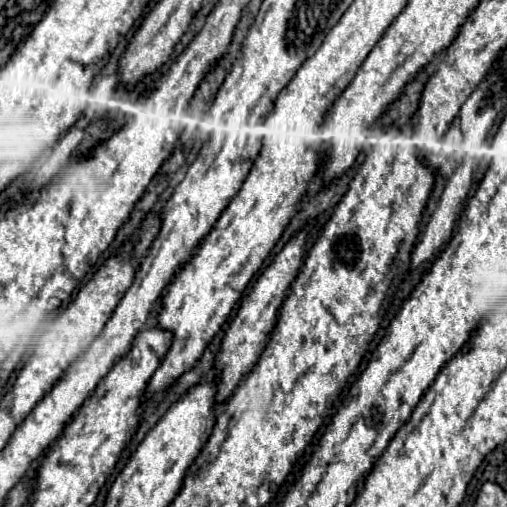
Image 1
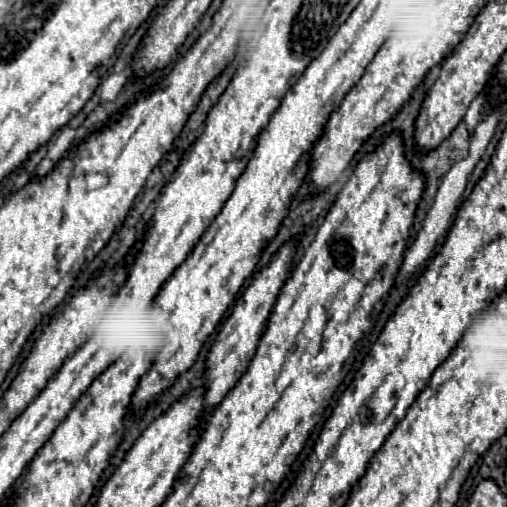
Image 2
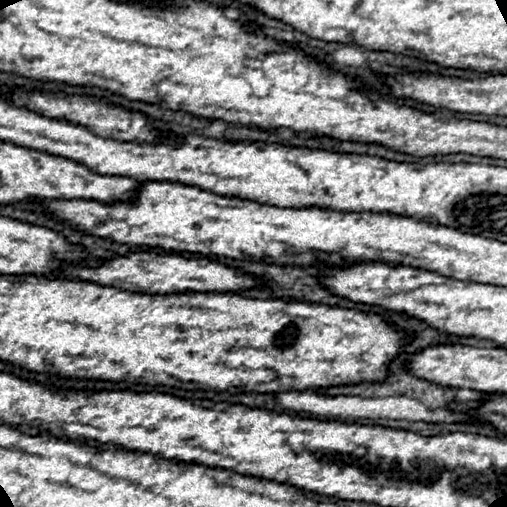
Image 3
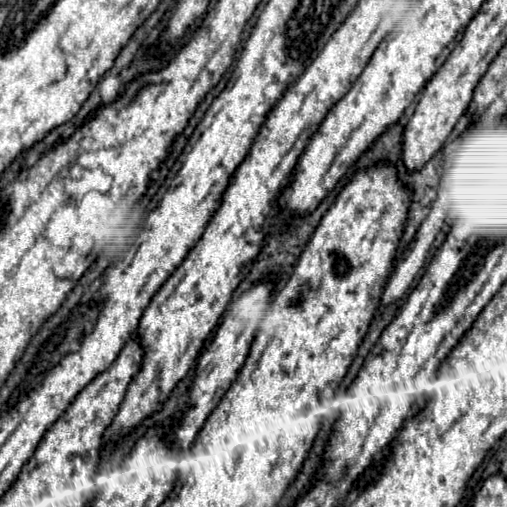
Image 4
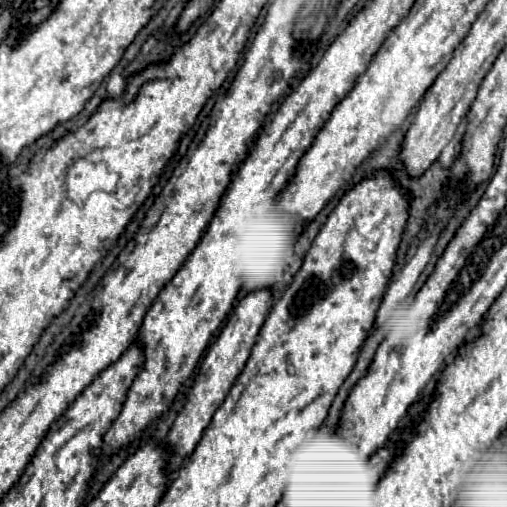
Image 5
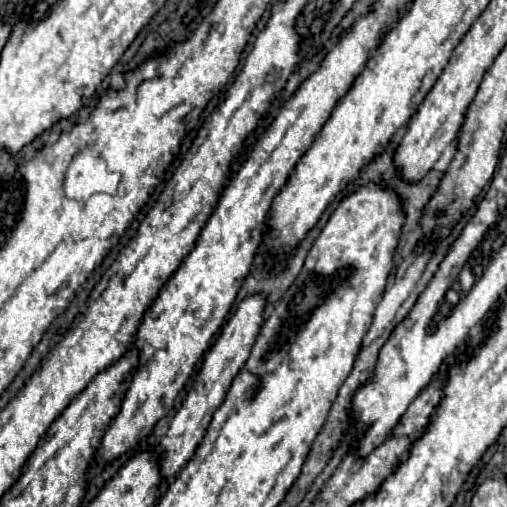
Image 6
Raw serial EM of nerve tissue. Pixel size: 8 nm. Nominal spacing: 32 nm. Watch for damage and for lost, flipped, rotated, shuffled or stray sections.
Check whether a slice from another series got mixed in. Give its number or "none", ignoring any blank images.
none

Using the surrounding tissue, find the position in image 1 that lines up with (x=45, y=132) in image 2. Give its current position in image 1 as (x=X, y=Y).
(x=51, y=133)

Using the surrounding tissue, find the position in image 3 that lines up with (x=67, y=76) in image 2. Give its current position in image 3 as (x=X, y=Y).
(x=339, y=11)

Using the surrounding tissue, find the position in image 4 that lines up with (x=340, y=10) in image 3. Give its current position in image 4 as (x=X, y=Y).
(x=62, y=77)

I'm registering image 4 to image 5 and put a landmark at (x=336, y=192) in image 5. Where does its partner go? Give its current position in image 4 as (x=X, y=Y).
(x=331, y=194)

